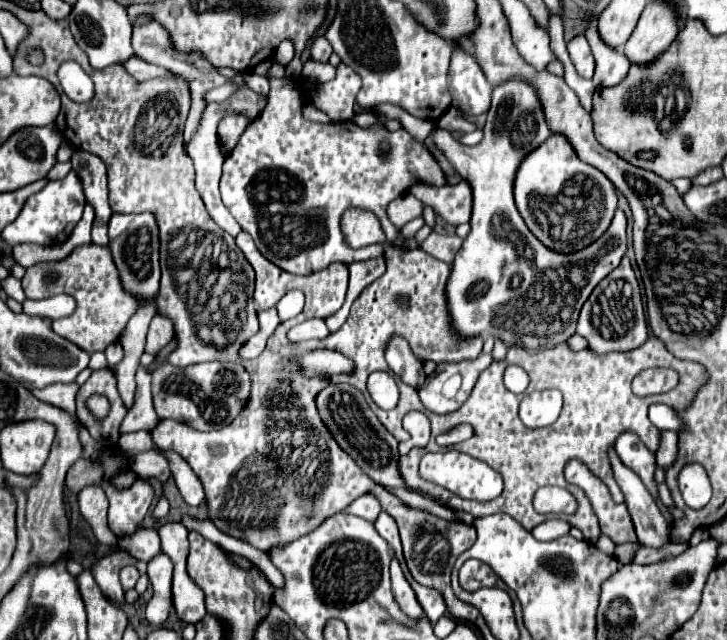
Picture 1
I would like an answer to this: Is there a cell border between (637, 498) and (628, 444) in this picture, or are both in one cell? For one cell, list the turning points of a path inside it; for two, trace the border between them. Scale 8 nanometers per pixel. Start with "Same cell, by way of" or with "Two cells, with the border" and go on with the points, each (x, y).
Two cells, with the border (614, 448), (621, 463), (631, 471), (634, 471), (638, 478), (641, 478), (646, 490), (655, 500)

